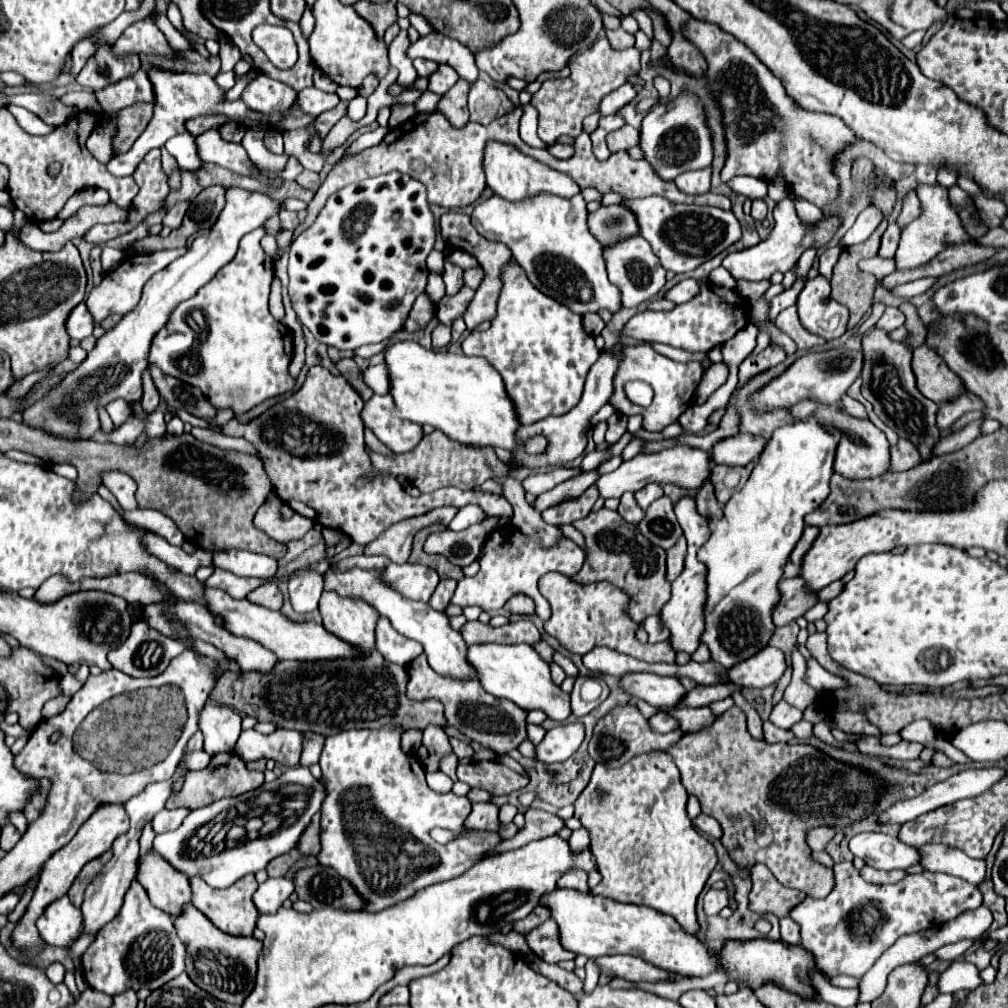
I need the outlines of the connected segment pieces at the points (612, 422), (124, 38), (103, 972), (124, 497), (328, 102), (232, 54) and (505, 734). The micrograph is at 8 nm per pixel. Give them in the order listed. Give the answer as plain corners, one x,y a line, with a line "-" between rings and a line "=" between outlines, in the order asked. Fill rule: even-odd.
614,413
608,419
608,431
606,431
606,443
608,445
614,445
626,433
626,423
628,423
628,417
622,413
=
148,15
146,19
130,25
112,45
112,53
116,53
116,57
126,57
128,53
158,55
166,59
178,57
178,53
166,41
166,35
158,29
154,15
=
134,879
124,895
124,905
120,913
100,929
82,957
86,983
102,993
116,995
128,989
138,991
142,985
148,989
158,989
172,977
184,971
186,949
180,937
176,937
176,927
170,915
154,907
148,899
146,889
=
110,471
110,473
104,473
104,479
102,483
110,489
110,493
118,499
120,507
126,509
126,511
132,511
136,509
136,483
132,477
128,477
126,473
120,473
120,471
=
308,87
308,89
302,89
298,91
298,99
296,99
296,107
306,113
306,115
320,115
332,107
338,105
338,95
336,93
326,93
326,91
320,91
316,87
=
220,37
220,59
222,59
222,71
232,71
234,65
242,59
240,49
228,37
=
424,653
416,657
408,665
408,699
424,701
424,699
438,699
444,705
444,717
448,725
456,727
460,733
478,741
480,745
492,749
498,757
508,755
508,751
516,749
522,739
526,739
526,713
512,701
496,699
482,689
478,681
456,681
442,677
432,671

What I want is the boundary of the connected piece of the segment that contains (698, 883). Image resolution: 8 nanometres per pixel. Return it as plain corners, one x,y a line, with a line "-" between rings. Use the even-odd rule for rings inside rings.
654,749
632,757
622,769
606,769
604,765
596,765
592,781
574,803
574,817
578,817
582,825
590,829
590,847
602,875
602,881
590,891
592,895
602,895
618,903
652,907
660,913
672,915
684,931
696,935
696,899
718,859
714,847
694,829
686,813
686,801
688,793
680,781
676,763
666,751

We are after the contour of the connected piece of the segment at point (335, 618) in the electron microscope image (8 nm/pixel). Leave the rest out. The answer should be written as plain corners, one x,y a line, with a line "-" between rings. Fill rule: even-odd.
324,591
318,609
324,627
330,633
366,653
374,649
374,627
378,613
370,605
364,605
364,601
352,601
352,597
336,597
336,593

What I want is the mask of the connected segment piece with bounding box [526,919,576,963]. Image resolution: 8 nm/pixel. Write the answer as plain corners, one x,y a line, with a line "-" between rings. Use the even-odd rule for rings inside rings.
552,919
532,929
532,933
526,933
526,941
528,941
528,947
546,963
558,963
562,959
576,959
574,953
562,949
560,931
556,927
556,921

